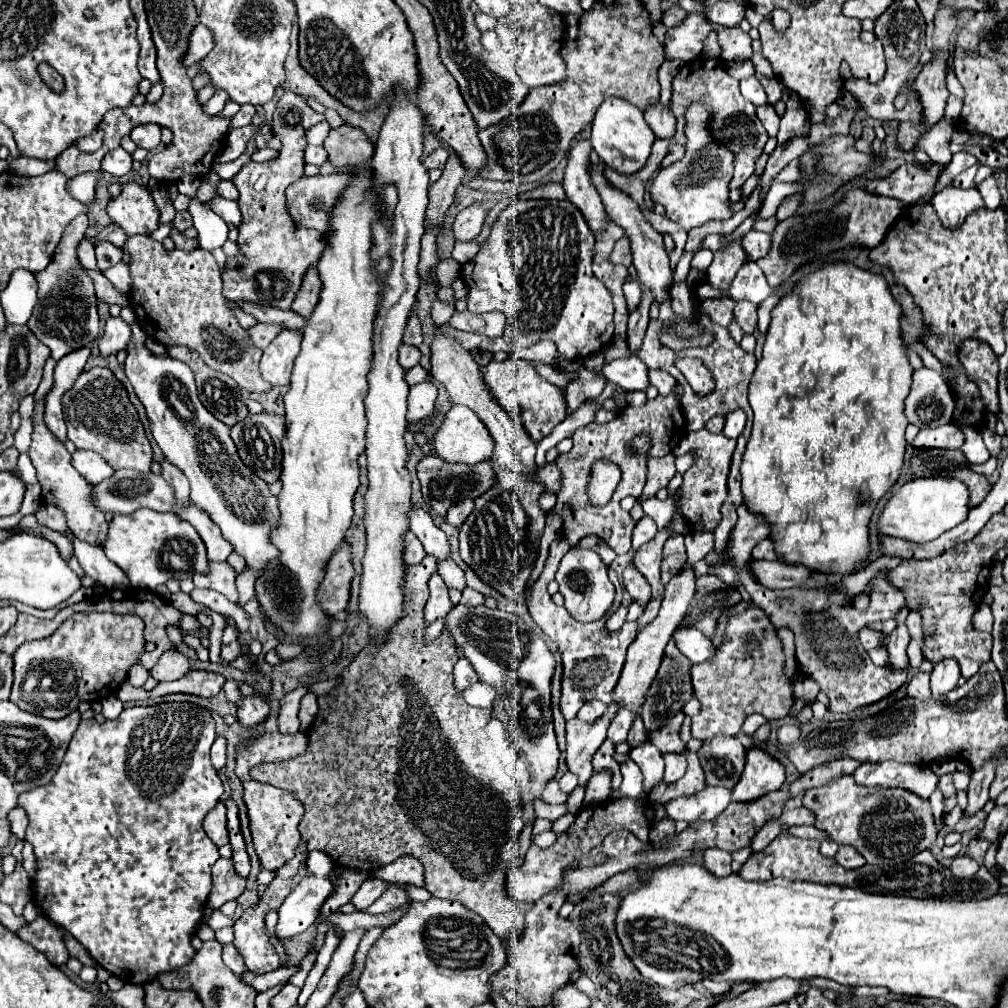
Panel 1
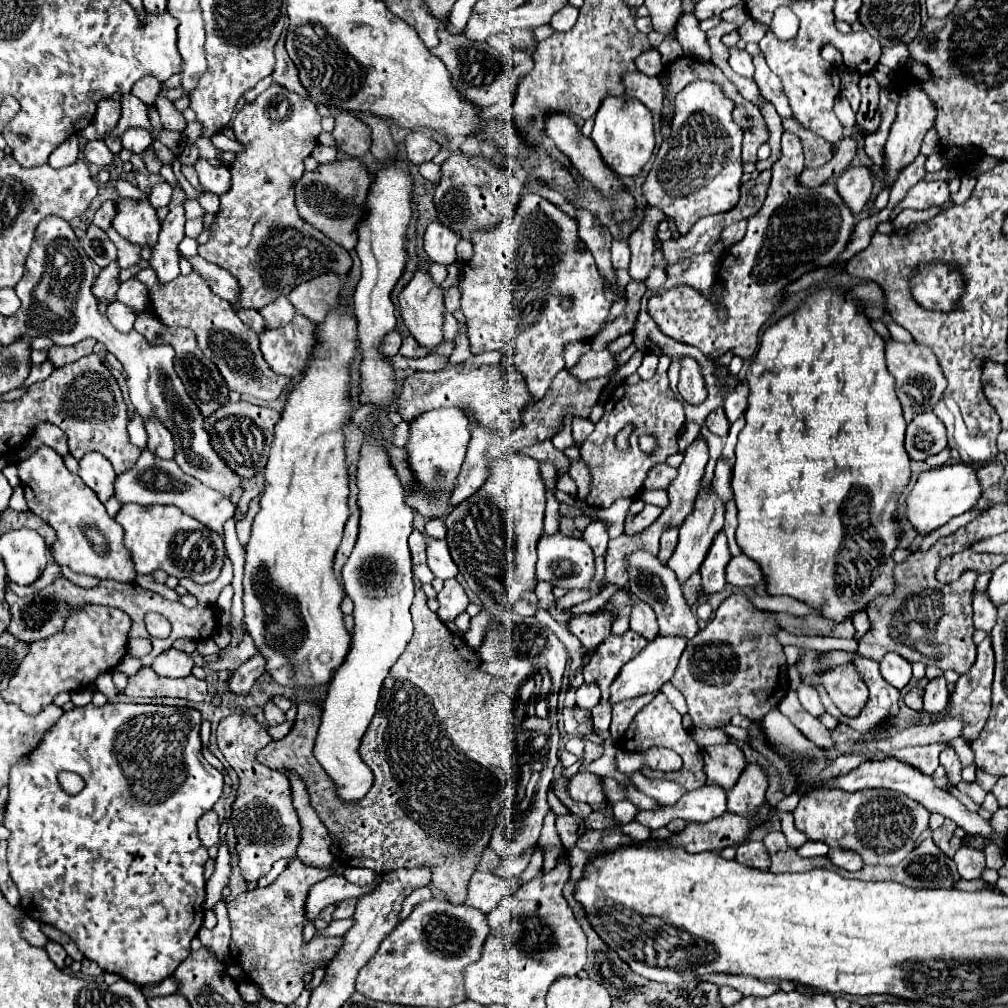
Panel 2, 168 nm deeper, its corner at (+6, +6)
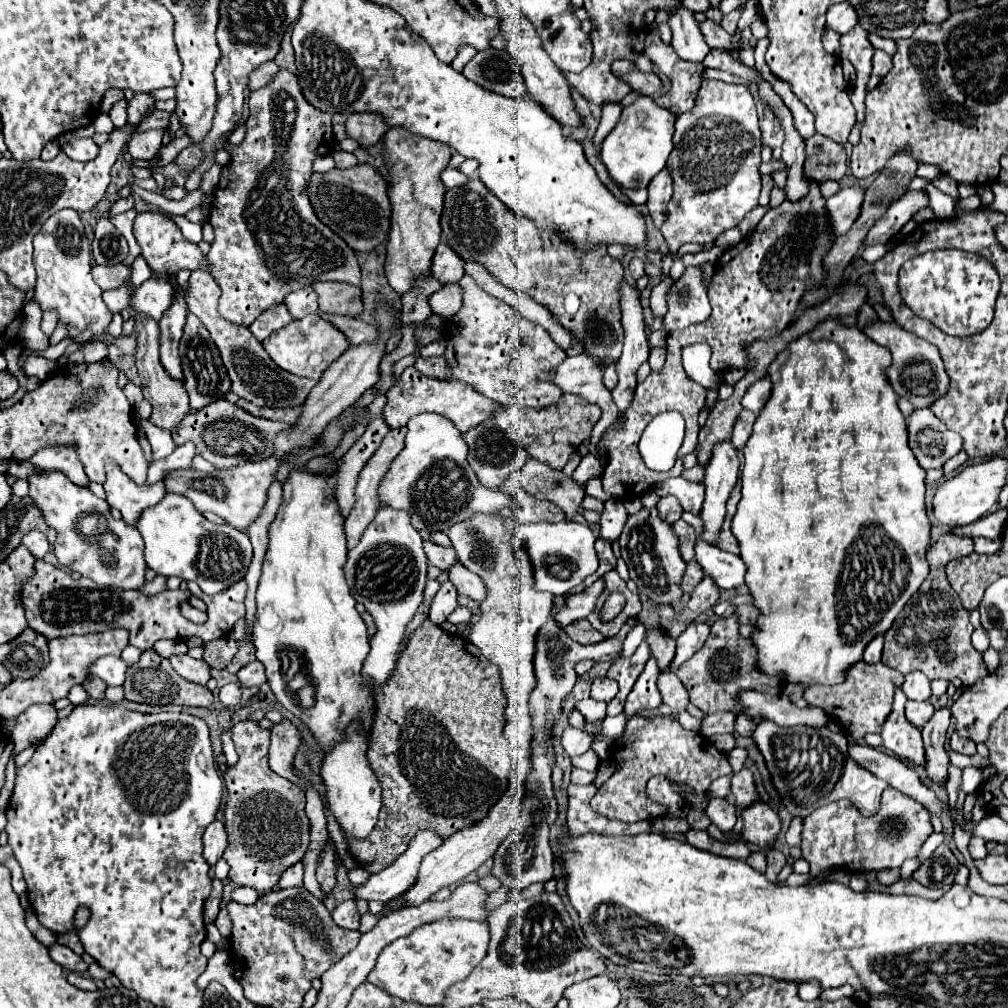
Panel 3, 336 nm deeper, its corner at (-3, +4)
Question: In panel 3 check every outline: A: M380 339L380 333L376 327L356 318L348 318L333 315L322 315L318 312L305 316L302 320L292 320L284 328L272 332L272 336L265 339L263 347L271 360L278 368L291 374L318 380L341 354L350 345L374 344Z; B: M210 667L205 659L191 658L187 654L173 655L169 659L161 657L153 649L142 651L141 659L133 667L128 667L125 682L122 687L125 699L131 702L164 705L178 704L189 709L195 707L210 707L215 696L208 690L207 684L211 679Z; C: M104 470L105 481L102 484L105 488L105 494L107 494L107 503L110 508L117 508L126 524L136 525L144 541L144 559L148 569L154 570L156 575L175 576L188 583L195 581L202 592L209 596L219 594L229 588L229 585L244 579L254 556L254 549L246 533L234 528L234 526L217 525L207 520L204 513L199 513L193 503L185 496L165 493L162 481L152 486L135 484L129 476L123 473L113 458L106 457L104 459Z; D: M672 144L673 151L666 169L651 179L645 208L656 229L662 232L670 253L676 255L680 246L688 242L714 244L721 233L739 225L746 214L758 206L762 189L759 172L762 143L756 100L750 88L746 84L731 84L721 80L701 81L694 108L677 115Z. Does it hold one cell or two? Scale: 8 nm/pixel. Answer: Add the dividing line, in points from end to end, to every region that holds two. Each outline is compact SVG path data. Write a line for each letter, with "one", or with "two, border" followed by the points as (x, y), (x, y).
A: two, border (323, 317), (336, 326), (345, 335), (350, 344)
B: two, border (168, 659), (170, 665), (179, 675), (204, 685)
C: two, border (166, 495), (156, 503), (147, 506), (137, 516), (136, 524)
D: two, border (667, 168), (672, 181), (672, 193), (666, 208), (666, 218), (660, 229)

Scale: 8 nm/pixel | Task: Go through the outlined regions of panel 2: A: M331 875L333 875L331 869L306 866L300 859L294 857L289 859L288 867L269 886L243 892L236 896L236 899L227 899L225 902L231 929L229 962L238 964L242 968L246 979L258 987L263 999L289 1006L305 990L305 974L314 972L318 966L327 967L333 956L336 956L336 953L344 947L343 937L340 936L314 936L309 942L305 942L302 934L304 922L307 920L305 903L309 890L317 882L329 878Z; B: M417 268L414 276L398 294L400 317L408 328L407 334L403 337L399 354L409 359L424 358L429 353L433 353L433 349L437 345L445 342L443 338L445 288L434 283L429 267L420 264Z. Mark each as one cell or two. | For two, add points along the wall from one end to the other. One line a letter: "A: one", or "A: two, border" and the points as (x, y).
A: one
B: two, border (407, 334), (415, 338), (429, 352)

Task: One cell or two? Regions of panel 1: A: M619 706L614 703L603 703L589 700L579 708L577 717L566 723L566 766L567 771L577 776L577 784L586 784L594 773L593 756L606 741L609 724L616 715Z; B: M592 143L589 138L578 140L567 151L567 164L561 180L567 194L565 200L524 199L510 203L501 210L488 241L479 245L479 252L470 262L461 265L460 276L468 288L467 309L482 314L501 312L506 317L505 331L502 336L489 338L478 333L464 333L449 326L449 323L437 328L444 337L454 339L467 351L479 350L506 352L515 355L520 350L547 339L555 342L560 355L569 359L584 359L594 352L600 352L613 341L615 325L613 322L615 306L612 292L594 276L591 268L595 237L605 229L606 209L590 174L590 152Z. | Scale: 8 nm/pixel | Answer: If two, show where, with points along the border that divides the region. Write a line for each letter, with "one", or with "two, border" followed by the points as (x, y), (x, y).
A: two, border (608, 704), (605, 713), (597, 719), (586, 721), (576, 717)
B: two, border (566, 200), (569, 200), (577, 208), (595, 234)

